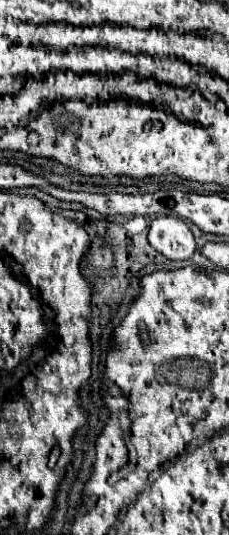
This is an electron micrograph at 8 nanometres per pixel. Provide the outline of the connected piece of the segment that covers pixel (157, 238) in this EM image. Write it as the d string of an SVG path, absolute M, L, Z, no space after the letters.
M173 216L155 218L151 222L149 240L157 252L172 261L188 260L197 248L186 222Z

